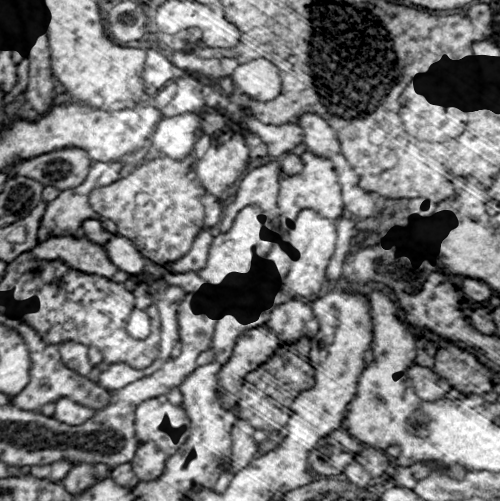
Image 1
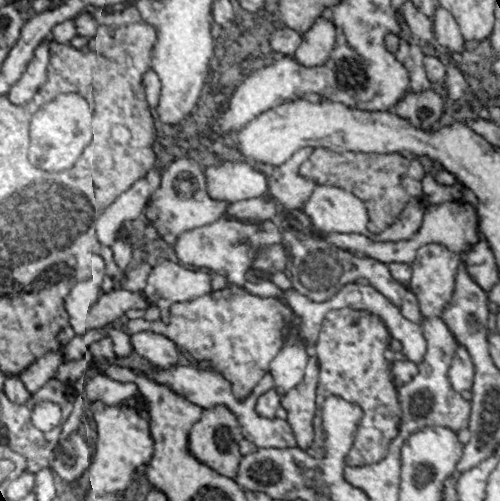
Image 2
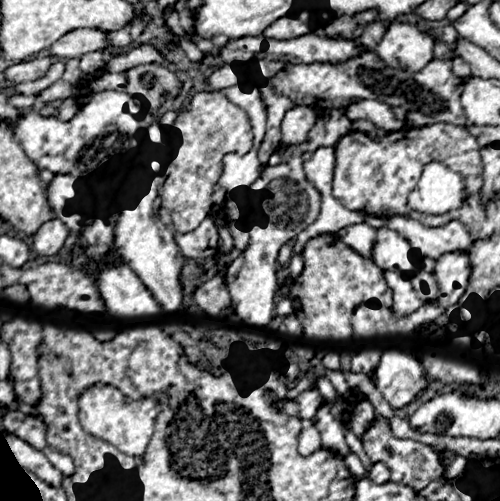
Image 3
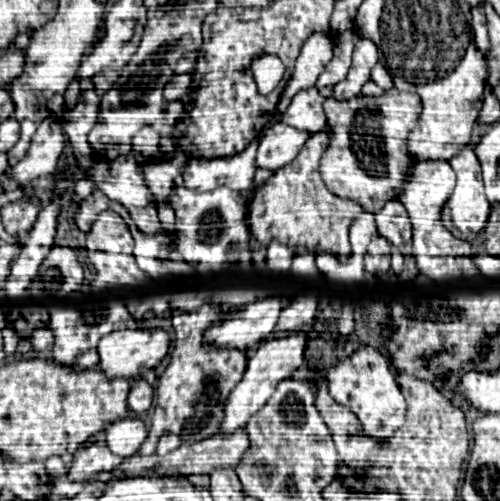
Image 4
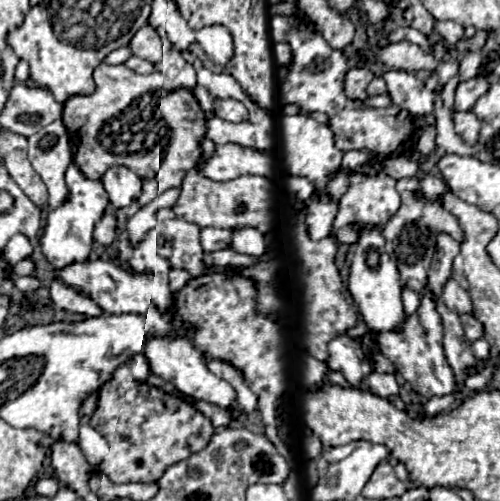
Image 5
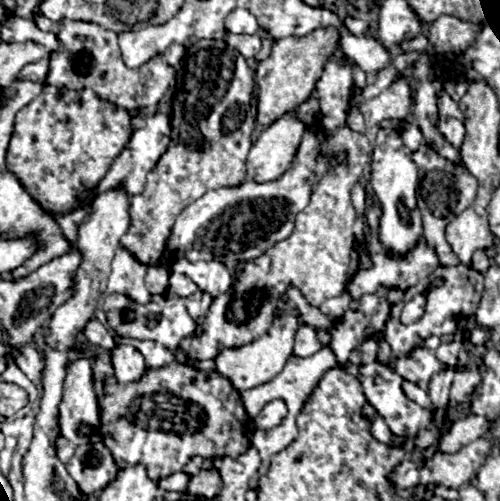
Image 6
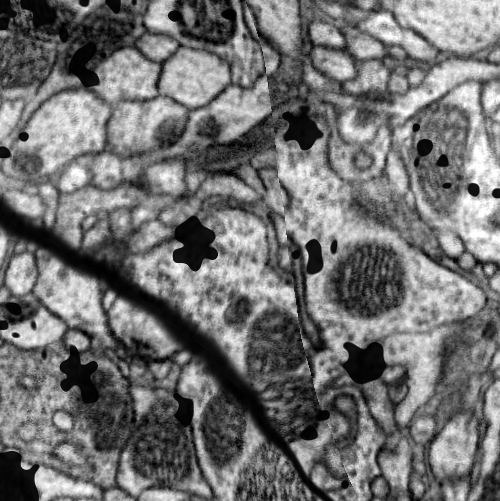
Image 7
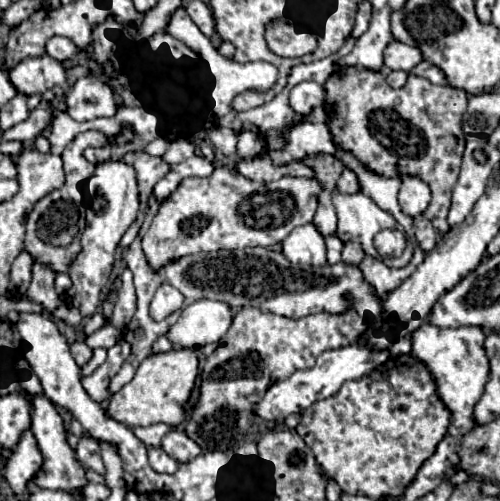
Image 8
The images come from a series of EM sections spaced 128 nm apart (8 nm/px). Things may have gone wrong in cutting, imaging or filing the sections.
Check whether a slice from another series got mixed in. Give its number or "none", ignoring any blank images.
7

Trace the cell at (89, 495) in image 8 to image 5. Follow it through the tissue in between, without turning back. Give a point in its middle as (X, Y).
(416, 497)

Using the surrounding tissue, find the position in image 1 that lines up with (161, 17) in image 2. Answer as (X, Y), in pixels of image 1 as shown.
(487, 230)

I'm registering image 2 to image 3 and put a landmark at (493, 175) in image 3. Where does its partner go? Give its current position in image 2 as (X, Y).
(357, 475)

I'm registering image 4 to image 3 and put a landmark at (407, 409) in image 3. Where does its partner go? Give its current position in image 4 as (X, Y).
(480, 211)

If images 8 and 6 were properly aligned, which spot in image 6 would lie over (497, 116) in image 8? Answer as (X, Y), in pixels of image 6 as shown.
(82, 476)

